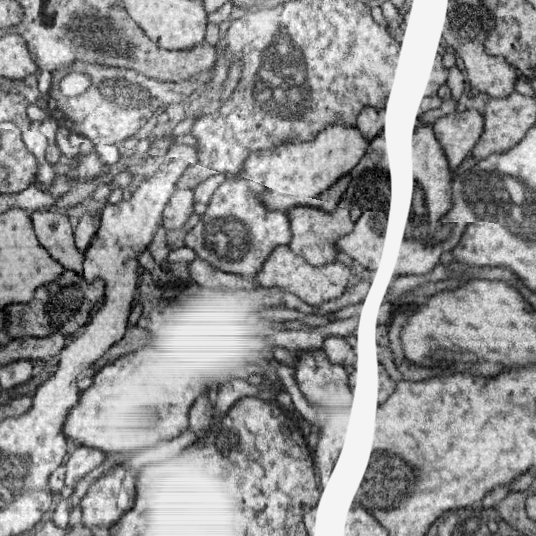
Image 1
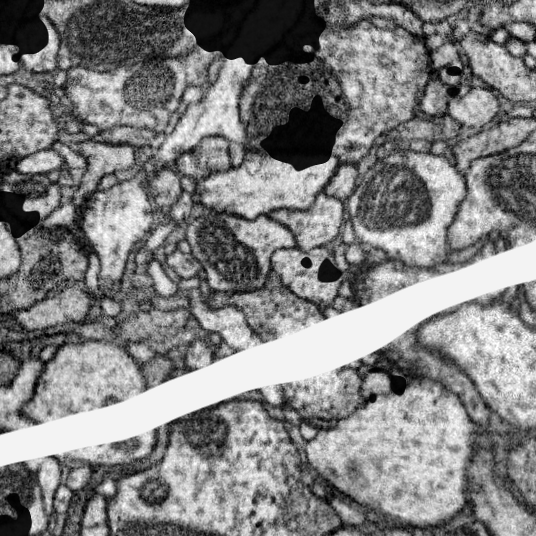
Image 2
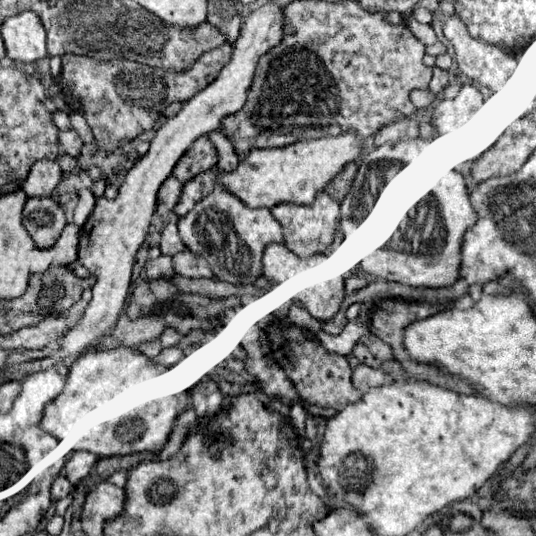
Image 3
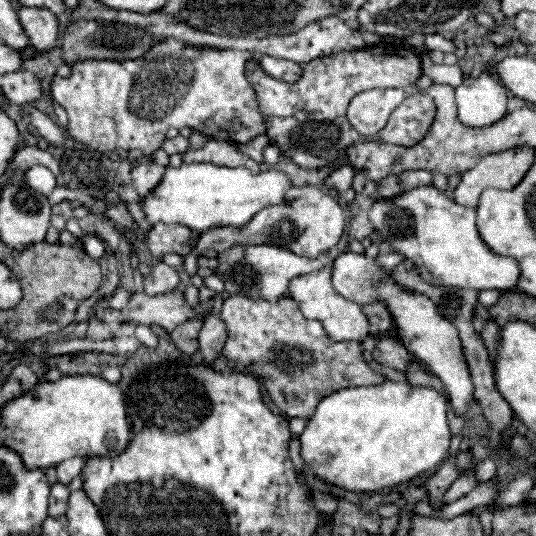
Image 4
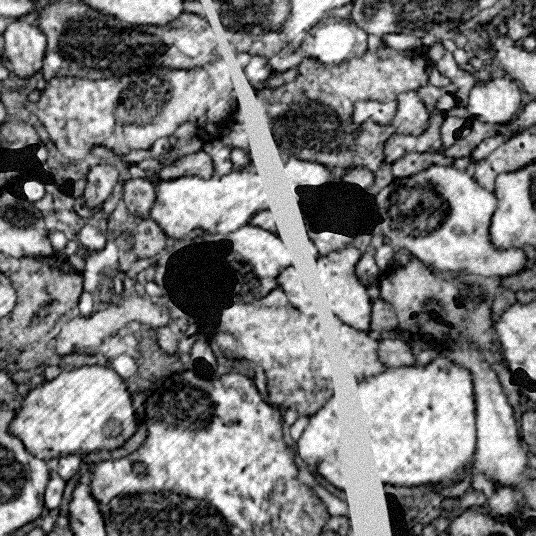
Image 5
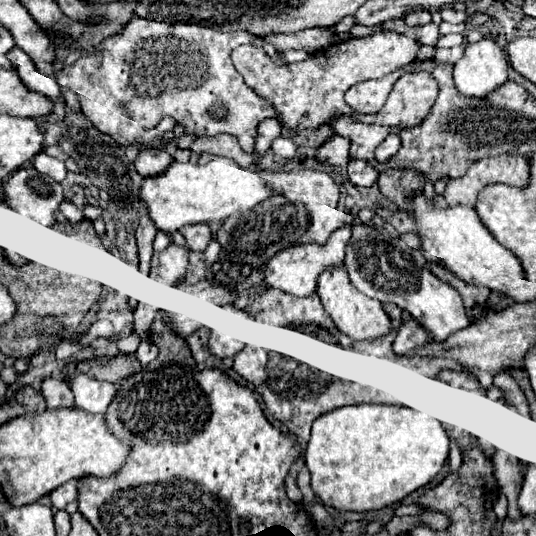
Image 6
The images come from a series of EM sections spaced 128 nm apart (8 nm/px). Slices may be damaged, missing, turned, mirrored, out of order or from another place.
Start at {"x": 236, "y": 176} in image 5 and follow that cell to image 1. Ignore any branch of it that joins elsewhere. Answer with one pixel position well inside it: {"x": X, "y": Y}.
{"x": 293, "y": 173}

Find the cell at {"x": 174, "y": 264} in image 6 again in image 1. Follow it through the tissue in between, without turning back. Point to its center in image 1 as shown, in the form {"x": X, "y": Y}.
{"x": 206, "y": 276}

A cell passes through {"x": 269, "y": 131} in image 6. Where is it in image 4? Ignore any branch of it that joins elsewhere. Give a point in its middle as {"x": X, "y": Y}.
{"x": 255, "y": 150}

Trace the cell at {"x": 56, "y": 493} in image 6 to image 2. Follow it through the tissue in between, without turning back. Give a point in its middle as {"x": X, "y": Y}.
{"x": 79, "y": 477}

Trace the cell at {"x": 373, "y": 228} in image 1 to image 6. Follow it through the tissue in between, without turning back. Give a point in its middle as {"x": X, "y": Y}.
{"x": 454, "y": 240}

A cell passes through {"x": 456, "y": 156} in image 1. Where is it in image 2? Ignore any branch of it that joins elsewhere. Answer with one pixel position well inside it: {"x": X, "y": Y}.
{"x": 475, "y": 110}

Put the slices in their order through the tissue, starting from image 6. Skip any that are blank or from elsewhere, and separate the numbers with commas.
6, 4, 5, 2, 3, 1

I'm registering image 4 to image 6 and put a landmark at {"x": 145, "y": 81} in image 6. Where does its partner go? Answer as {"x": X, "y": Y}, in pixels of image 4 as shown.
{"x": 151, "y": 93}

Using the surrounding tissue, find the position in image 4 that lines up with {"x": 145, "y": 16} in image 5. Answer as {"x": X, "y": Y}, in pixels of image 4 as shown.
{"x": 156, "y": 10}

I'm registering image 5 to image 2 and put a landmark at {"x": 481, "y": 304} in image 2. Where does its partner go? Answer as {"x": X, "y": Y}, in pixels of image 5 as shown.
{"x": 500, "y": 283}

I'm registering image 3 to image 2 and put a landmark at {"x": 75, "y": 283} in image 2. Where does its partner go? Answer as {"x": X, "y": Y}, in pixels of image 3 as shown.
{"x": 80, "y": 304}

